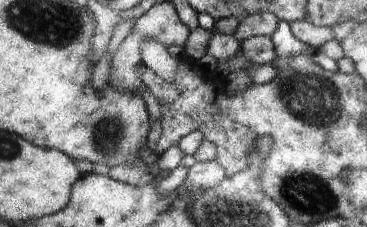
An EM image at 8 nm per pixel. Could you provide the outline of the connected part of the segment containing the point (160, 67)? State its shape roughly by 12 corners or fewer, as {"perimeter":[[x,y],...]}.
{"perimeter":[[154,41],[141,46],[141,59],[156,76],[172,82],[179,60]]}

